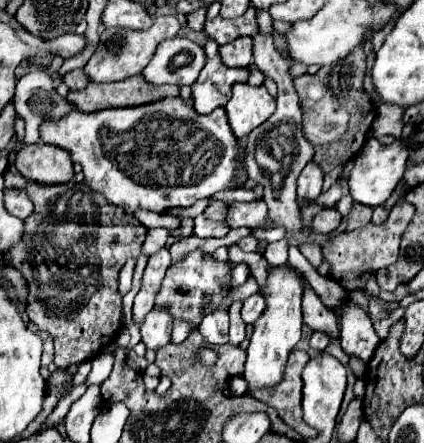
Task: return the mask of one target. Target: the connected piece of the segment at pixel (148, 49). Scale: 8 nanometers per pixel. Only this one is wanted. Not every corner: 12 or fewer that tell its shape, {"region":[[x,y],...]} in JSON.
{"region":[[175,16],[145,32],[107,28],[85,72],[93,82],[141,74],[175,38]]}

